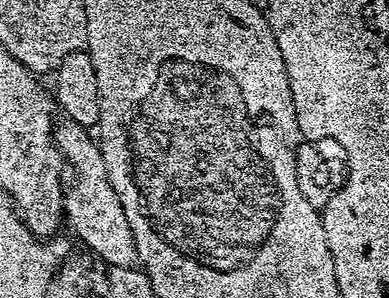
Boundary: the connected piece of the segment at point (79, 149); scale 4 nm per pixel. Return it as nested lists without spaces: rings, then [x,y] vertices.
[[[61,121],[55,127],[54,141],[60,150],[61,159],[66,160],[66,170],[70,178],[66,180],[64,191],[64,210],[66,226],[76,233],[76,238],[88,250],[93,250],[108,268],[132,268],[137,265],[134,232],[130,232],[130,220],[122,212],[122,200],[110,184],[106,164],[100,155],[100,143],[92,138],[85,127],[76,122]]]

